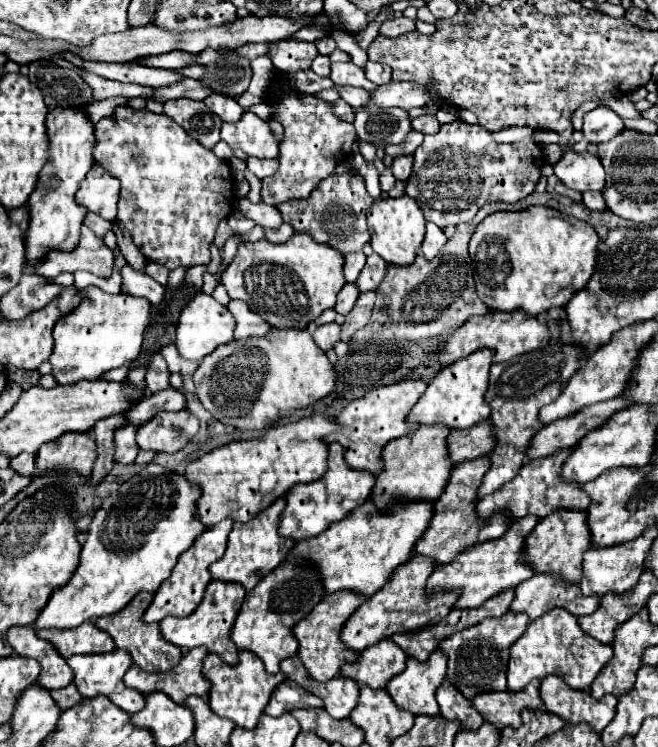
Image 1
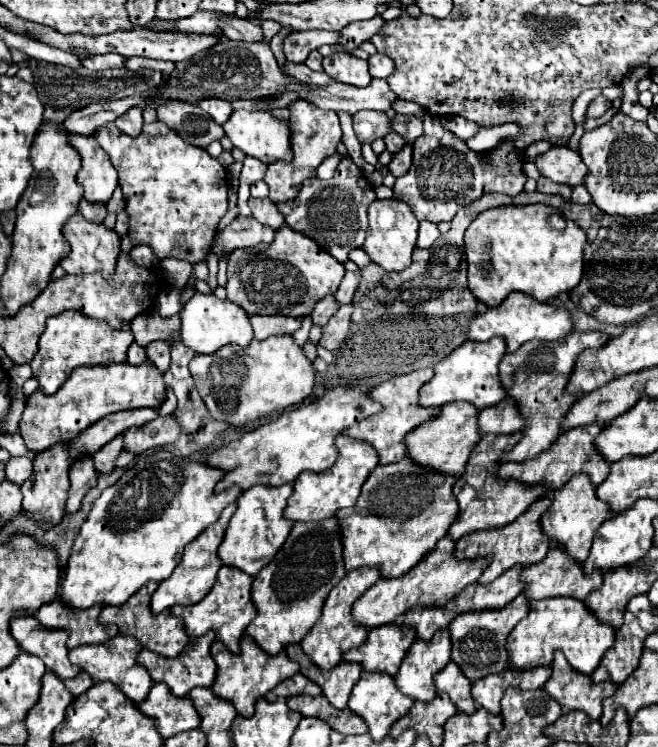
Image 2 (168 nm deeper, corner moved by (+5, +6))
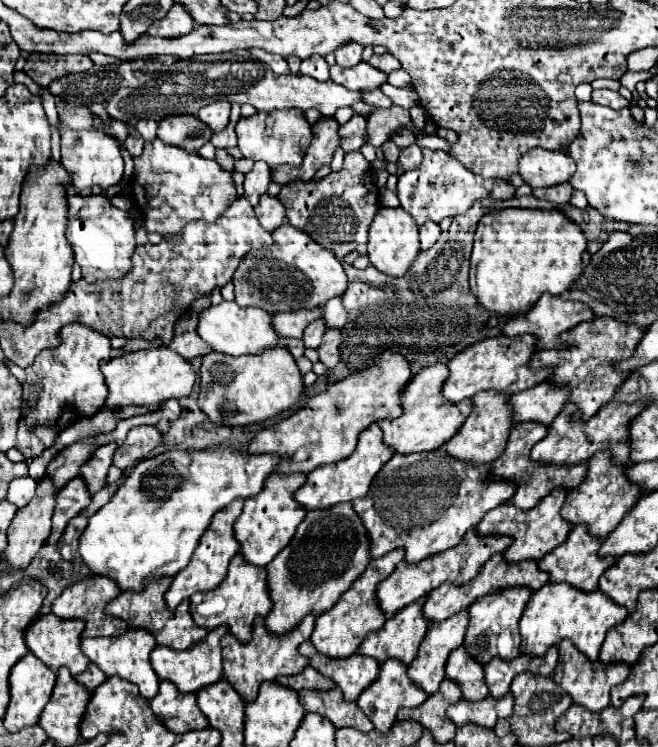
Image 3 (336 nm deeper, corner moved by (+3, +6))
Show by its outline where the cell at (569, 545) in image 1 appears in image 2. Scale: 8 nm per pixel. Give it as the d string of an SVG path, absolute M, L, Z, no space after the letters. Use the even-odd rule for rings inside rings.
M576 473L576 477L572 477L572 481L568 481L568 485L564 485L564 489L560 489L560 493L554 493L552 507L542 515L542 529L552 541L564 543L568 553L582 563L588 557L596 529L608 517L610 517L608 503L600 501L596 497L596 485L592 485L592 481L588 481L588 477L584 477L584 473Z

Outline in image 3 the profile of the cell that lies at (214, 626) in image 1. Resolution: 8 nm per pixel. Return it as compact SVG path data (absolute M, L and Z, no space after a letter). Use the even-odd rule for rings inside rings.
M236 555L230 561L226 579L220 583L220 587L216 591L226 601L226 609L222 613L216 613L216 615L210 615L210 617L196 615L194 617L196 625L204 627L206 631L216 629L218 625L228 625L230 633L238 641L242 641L242 643L250 641L250 633L252 633L254 619L256 617L266 617L270 613L270 609L272 609L272 601L268 597L268 587L266 587L266 569L258 569L256 565L246 565L246 561L242 561L242 557Z

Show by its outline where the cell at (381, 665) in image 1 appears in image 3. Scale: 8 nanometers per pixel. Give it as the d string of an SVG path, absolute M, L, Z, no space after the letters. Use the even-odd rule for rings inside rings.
M414 601L414 605L408 605L402 613L390 617L378 633L370 633L358 647L358 653L376 659L380 665L388 659L410 665L426 629L428 625L422 621L422 601Z

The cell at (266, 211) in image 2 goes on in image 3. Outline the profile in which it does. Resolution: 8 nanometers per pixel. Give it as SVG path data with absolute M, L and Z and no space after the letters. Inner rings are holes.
M262 195L260 203L254 207L254 211L256 211L256 217L258 217L260 225L268 231L278 229L286 219L282 203L276 197L270 197L270 195Z

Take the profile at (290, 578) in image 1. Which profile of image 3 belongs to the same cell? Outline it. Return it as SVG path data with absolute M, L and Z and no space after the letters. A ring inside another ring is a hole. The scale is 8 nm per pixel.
M350 503L306 513L292 541L266 565L272 599L272 611L264 619L266 629L272 635L282 635L292 631L306 615L318 617L326 613L340 599L340 593L362 575L368 563L366 529L362 529L362 521L358 521Z

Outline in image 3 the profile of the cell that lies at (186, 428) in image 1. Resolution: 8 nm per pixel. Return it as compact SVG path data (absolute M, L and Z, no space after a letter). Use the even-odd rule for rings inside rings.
M140 425L128 431L126 441L114 453L114 465L122 471L136 467L144 457L162 445L162 433L156 425Z

